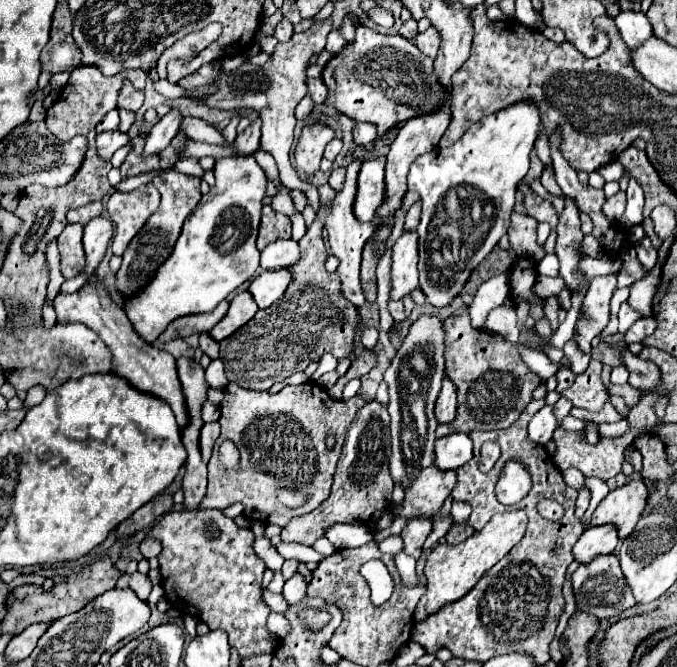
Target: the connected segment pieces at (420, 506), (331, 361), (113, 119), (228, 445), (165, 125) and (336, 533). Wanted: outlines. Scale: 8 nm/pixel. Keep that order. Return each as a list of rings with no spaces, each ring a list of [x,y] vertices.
[[[426,467],[416,483],[406,491],[402,517],[432,517],[442,503],[450,497],[456,485],[456,471],[442,471],[438,467]]]
[[[330,353],[321,357],[318,362],[318,367],[314,374],[311,376],[312,380],[317,381],[323,374],[336,369],[338,360]]]
[[[112,109],[98,125],[96,125],[96,133],[104,133],[104,131],[116,131],[120,125],[120,117],[118,117],[118,109]]]
[[[230,439],[224,441],[222,447],[220,447],[220,463],[226,469],[238,469],[240,467],[240,453],[238,453],[236,445]]]
[[[170,111],[168,115],[164,115],[146,135],[146,143],[144,143],[144,157],[152,157],[152,155],[160,155],[170,141],[176,137],[178,133],[178,125],[180,125],[182,115],[178,111]]]
[[[336,523],[326,531],[326,539],[336,549],[346,547],[362,547],[372,539],[372,531],[364,525],[348,525],[348,523]]]

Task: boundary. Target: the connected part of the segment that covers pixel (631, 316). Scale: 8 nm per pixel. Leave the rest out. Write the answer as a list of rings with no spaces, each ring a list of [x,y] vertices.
[[[624,302],[620,305],[620,311],[618,311],[618,319],[620,319],[620,333],[626,333],[630,329],[630,325],[634,321],[640,319],[640,313],[636,313],[628,302]]]

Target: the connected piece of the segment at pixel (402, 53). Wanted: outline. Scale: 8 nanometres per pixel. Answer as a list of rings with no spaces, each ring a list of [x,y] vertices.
[[[356,25],[354,41],[346,43],[322,71],[322,81],[328,87],[324,103],[354,121],[374,123],[378,135],[384,135],[390,127],[434,111],[442,103],[442,87],[432,75],[432,61],[432,57],[420,55],[420,49],[400,35],[382,35],[370,27]]]

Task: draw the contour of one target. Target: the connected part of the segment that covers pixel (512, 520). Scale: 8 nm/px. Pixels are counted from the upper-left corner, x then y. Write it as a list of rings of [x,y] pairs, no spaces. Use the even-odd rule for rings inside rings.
[[[516,509],[516,511],[508,511],[508,513],[498,513],[494,515],[486,527],[478,533],[474,533],[472,537],[468,537],[466,541],[458,543],[458,545],[450,545],[450,543],[440,543],[426,561],[426,569],[424,575],[428,577],[428,585],[426,585],[426,593],[420,599],[414,619],[422,621],[428,615],[436,613],[442,605],[452,603],[460,597],[464,597],[476,583],[478,579],[492,567],[496,565],[526,533],[526,511]]]

